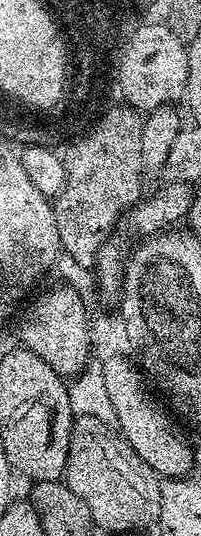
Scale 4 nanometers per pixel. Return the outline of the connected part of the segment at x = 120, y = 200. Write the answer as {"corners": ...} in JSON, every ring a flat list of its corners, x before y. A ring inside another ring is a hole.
{"corners":[[133,107,112,112,87,139,68,142,66,148,62,148,65,183,53,199,57,237,62,254,88,269,94,268,95,257,108,242,107,234,114,229,115,222,122,215,124,218,144,194,143,120,144,116]]}

